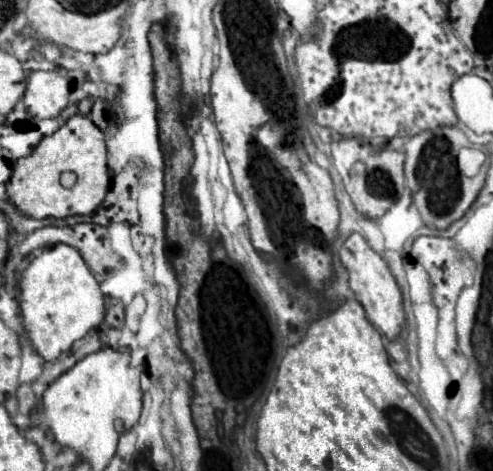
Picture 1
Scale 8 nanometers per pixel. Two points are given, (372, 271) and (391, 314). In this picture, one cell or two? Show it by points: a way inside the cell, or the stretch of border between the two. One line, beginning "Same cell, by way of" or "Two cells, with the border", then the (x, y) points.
Same cell, by way of (392, 309)

